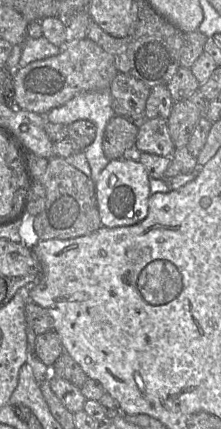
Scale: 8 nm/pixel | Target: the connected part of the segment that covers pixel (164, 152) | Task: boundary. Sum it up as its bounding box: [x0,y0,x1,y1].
[135,119,176,157]

